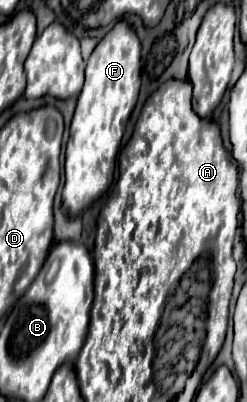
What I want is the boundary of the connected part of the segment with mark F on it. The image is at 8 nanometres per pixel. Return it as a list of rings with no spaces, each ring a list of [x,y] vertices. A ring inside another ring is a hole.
[[[121,19],[97,43],[87,67],[85,85],[79,93],[75,115],[71,121],[69,141],[65,149],[65,189],[63,207],[71,215],[79,215],[97,197],[101,197],[115,175],[115,159],[125,131],[125,123],[137,103],[141,87],[141,43],[133,27]]]

